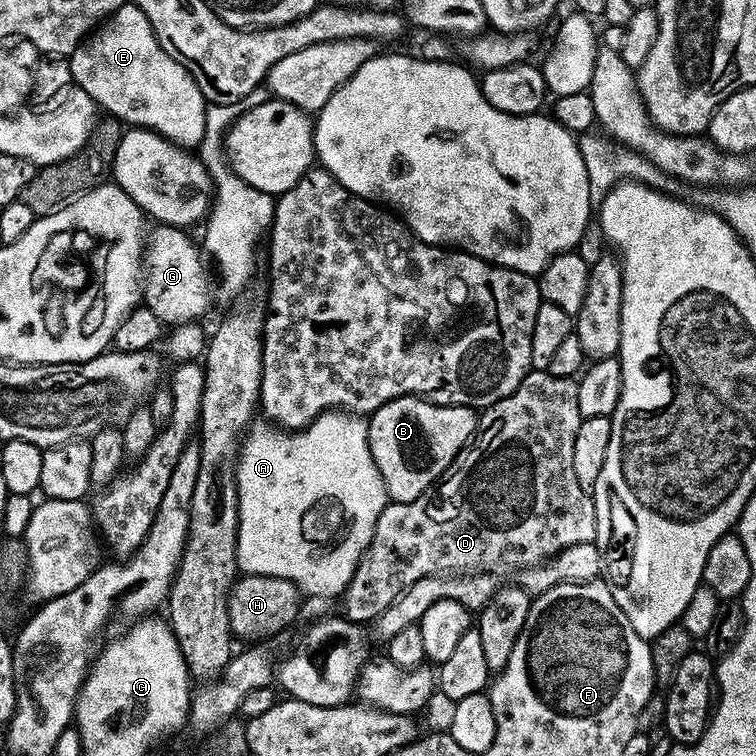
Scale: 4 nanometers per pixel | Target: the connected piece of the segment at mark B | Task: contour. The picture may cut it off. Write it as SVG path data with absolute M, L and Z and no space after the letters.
M418 395L386 402L367 421L370 454L393 504L414 502L437 483L465 451L478 427L473 409L461 404L437 404L435 399Z

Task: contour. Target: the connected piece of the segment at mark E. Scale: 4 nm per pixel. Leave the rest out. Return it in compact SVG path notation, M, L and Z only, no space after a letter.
M125 2L107 20L103 21L87 38L81 40L72 55L67 57L72 75L72 83L77 84L109 117L121 123L148 128L167 138L185 150L199 147L205 134L205 110L207 101L198 90L193 76L174 59L170 58L161 46L149 24L146 14L134 2Z

